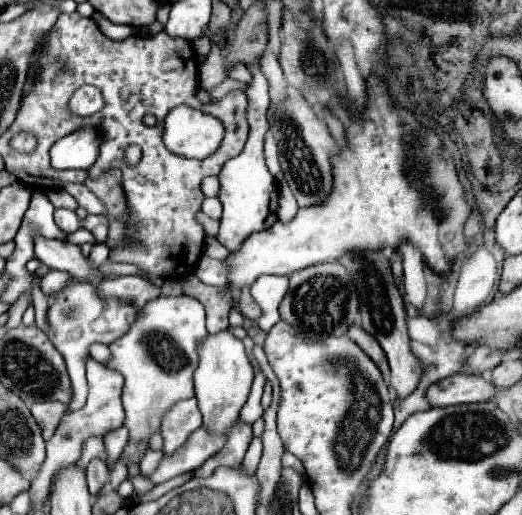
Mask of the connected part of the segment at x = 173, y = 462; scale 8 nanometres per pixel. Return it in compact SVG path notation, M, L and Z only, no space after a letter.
M198 429L198 433L194 433L194 437L190 437L190 441L186 441L186 445L182 445L178 453L174 453L174 457L164 457L160 461L158 469L154 471L154 475L150 475L150 479L154 483L164 483L180 473L190 473L198 469L202 461L218 453L224 443L226 437L210 437L210 433Z

